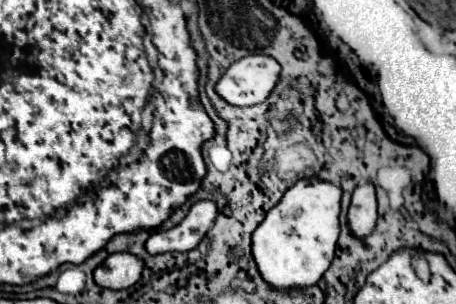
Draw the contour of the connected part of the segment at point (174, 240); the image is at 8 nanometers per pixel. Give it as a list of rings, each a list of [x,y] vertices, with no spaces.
[[[208,200],[196,202],[190,208],[188,216],[178,226],[174,226],[172,230],[166,230],[166,232],[154,232],[148,238],[150,254],[170,252],[170,250],[188,252],[188,250],[196,248],[198,242],[208,232],[208,228],[212,226],[212,222],[216,220],[216,214],[218,214],[218,210],[216,210],[214,202],[208,202]]]

